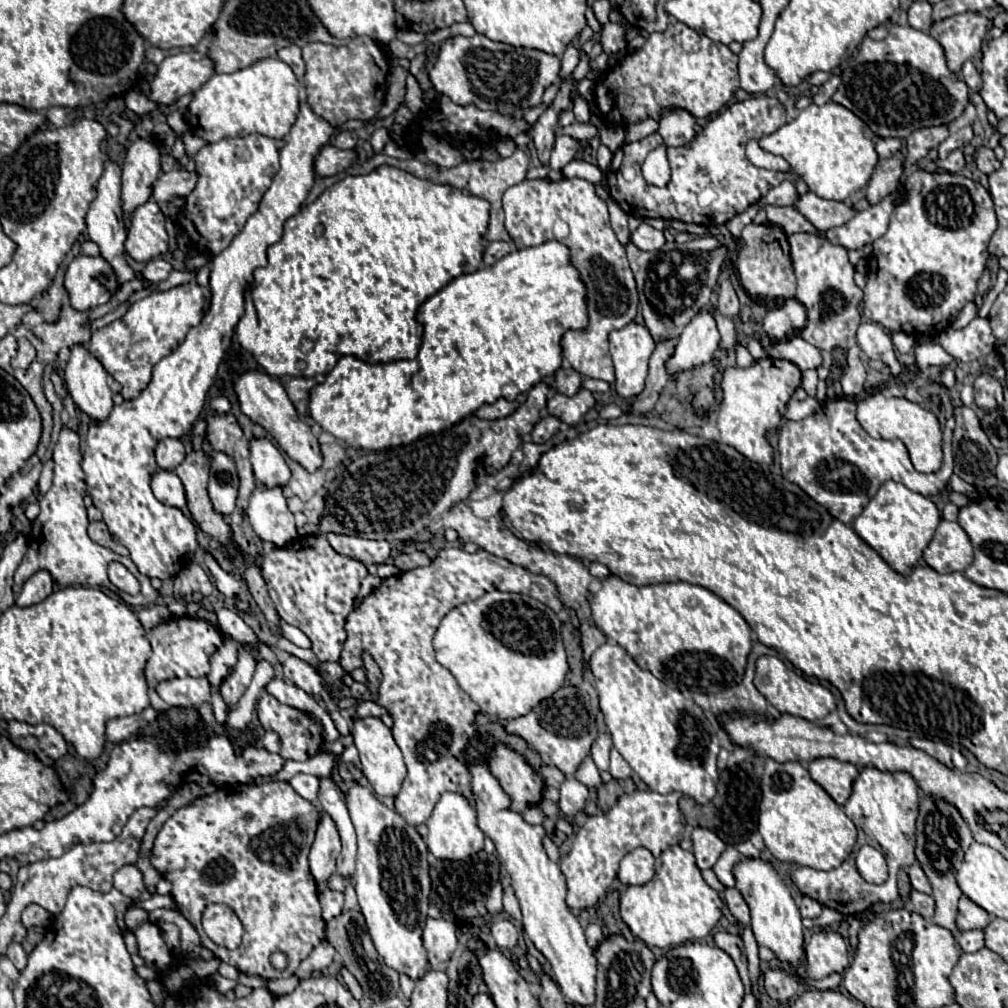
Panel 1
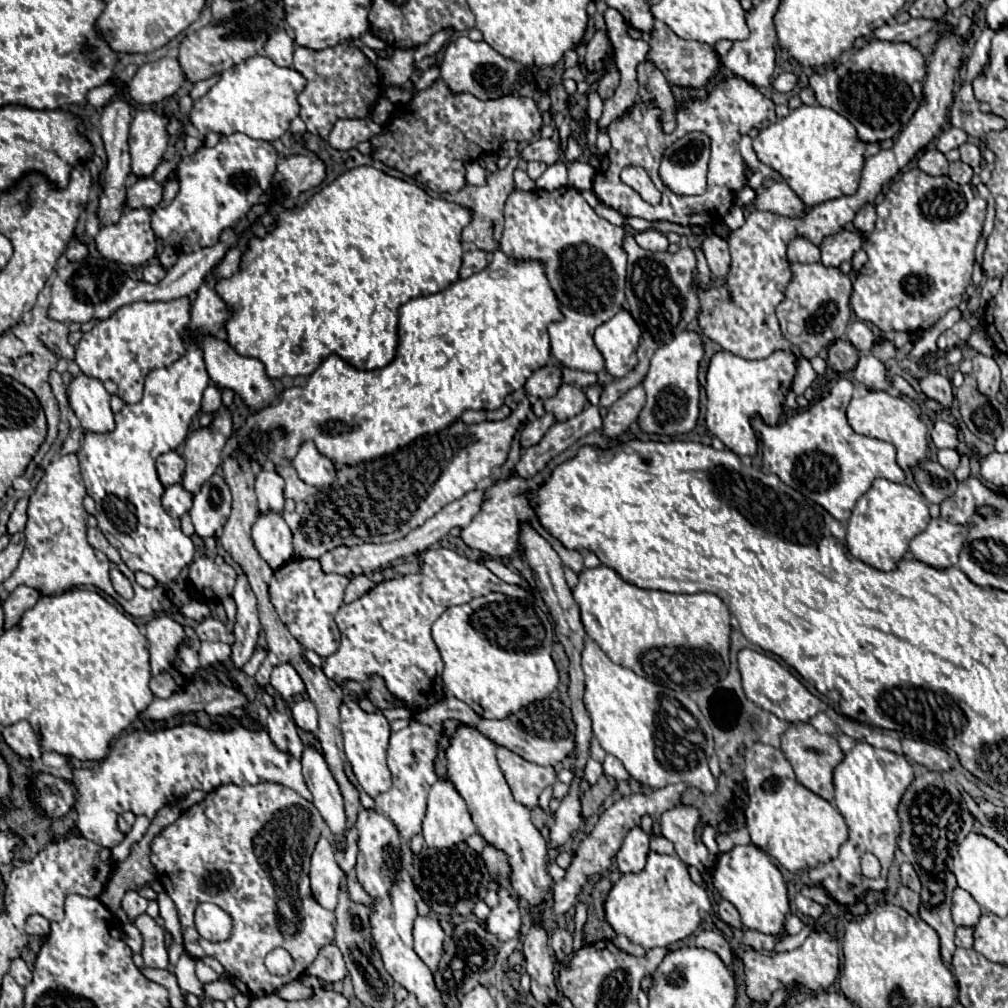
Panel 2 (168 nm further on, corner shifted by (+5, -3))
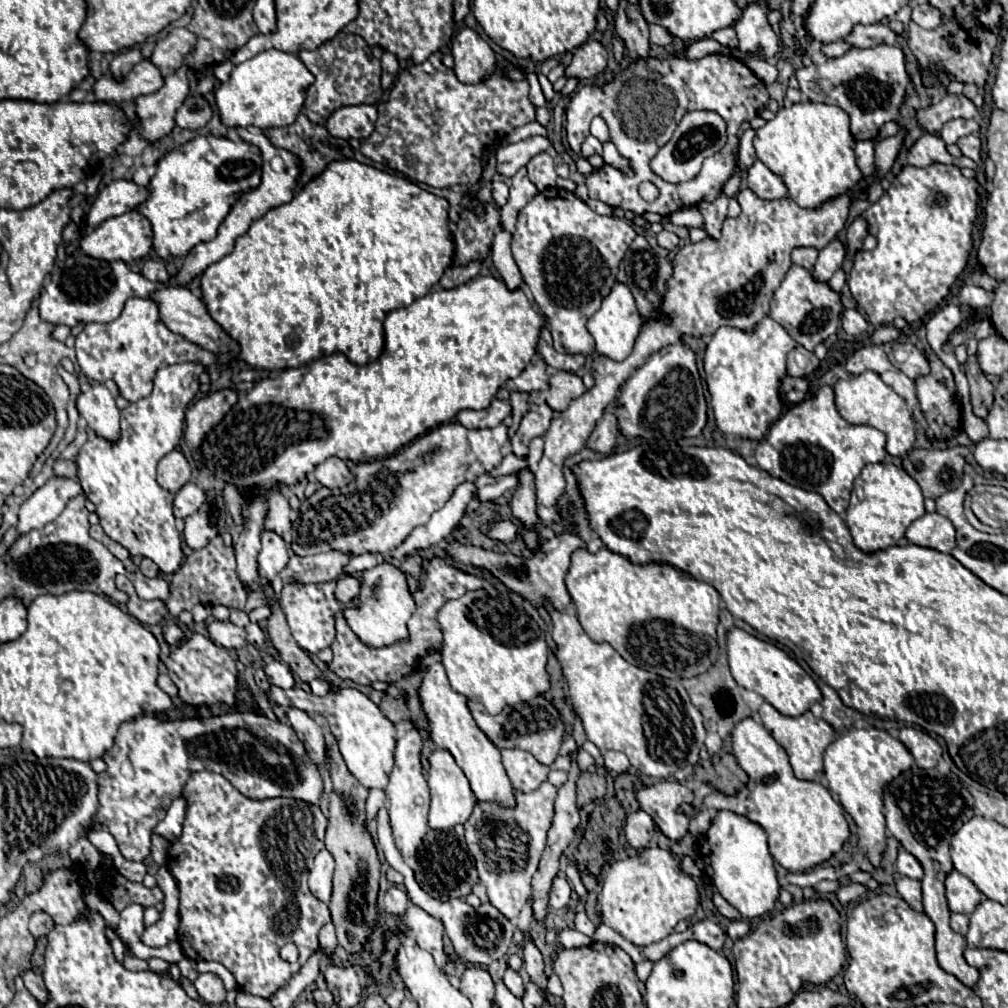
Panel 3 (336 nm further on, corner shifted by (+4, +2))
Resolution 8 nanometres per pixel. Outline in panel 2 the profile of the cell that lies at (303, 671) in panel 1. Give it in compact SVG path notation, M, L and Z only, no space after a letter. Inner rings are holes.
M278 665L278 667L274 667L270 685L272 685L284 699L304 693L304 683L302 683L302 679L298 677L298 673L296 673L296 669L294 669L292 665Z

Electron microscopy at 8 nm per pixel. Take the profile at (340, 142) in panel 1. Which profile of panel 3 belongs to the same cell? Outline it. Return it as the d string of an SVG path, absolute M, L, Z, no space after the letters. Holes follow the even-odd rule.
M343 106L335 110L327 120L327 130L335 138L367 138L373 132L377 120L377 108L375 106Z

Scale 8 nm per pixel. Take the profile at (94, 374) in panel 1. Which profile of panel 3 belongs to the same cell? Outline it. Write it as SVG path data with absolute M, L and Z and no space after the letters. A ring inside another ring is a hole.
M93 384L87 392L81 392L77 396L77 410L95 434L107 440L119 438L119 408L103 384Z

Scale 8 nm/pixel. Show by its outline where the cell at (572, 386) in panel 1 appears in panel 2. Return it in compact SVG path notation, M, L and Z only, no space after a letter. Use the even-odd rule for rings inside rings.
M550 361L548 365L544 365L542 369L534 371L532 377L526 381L524 385L524 391L532 397L540 397L540 399L548 399L552 397L558 387L562 385L562 371L560 371L560 365Z

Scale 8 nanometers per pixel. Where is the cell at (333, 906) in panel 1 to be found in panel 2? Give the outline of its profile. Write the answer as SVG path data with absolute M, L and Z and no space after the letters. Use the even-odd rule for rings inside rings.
M320 837L320 841L316 843L316 849L312 853L312 869L310 869L314 899L322 907L334 911L342 879L344 879L344 871L336 863L330 841L326 837Z

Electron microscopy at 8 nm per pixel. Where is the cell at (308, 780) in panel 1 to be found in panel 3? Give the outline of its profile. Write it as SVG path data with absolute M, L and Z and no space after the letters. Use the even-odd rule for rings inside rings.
M231 712L223 716L211 716L207 720L193 718L175 722L161 722L157 718L139 716L119 726L115 744L105 752L103 760L107 764L107 770L97 774L99 808L93 814L93 828L107 830L117 840L121 854L133 862L143 862L149 856L149 838L153 828L165 818L169 804L181 796L193 772L210 770L223 774L241 794L249 798L287 796L317 804L319 796L323 794L323 780L311 760L307 760L307 752L303 744L299 744L293 728L255 712Z

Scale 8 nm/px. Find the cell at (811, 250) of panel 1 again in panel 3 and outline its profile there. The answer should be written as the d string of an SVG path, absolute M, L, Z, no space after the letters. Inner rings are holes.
M793 264L789 272L785 274L781 286L775 290L773 300L771 300L771 318L781 324L791 338L795 338L803 348L809 352L815 350L819 342L829 338L831 334L837 332L841 324L841 312L843 312L843 302L841 294L831 290L827 282L815 280L813 272Z

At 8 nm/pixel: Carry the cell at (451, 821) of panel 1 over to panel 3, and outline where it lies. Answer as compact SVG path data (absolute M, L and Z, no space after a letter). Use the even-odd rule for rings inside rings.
M433 748L433 754L429 758L431 770L429 770L429 788L431 788L431 810L429 810L429 826L433 830L453 830L457 824L465 824L473 812L475 806L475 794L469 788L469 782L463 774L463 770L455 764L453 756L447 750Z

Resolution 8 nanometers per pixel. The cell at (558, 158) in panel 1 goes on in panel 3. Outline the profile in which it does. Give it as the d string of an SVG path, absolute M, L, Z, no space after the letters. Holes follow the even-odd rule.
M531 136L517 144L501 144L497 148L497 172L503 176L513 176L533 156L543 154L549 144L551 142L545 136Z

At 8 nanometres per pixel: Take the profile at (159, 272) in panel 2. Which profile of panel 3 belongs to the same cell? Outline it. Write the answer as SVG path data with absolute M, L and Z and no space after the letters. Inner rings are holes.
M159 258L145 260L143 268L141 268L141 274L149 280L155 280L155 282L167 282L169 280L169 274L165 270L165 262L159 260Z

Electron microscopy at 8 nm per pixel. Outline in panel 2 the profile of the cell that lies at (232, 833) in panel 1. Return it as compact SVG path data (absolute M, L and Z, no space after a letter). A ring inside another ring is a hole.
M260 783L246 787L222 785L210 791L202 803L196 803L188 811L184 811L170 827L166 827L152 841L150 859L158 871L158 879L164 891L178 909L186 953L194 959L216 957L230 975L230 981L246 997L270 995L278 987L298 979L306 971L306 967L316 959L318 951L334 941L334 913L322 909L322 905L314 901L308 881L310 849L314 851L314 845L320 839L324 827L326 823L322 821L318 809L284 785L276 783ZM294 835L296 835L296 869L294 869ZM204 901L218 905L230 915L232 923L236 925L236 945L218 945L198 935L194 925L194 911L198 903ZM276 947L286 949L294 957L294 971L290 971L286 977L272 977L272 973L268 973L268 969L264 967L264 957Z

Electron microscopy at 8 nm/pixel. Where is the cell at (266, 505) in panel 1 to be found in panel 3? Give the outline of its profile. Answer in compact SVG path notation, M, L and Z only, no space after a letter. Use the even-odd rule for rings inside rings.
M263 530L261 532L261 552L259 552L259 582L271 582L289 562L289 550L287 542L271 532Z

